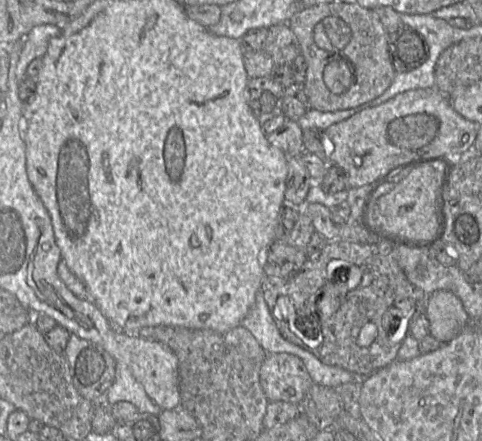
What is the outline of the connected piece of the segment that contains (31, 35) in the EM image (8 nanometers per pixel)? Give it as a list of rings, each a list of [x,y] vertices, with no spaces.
[[[43,24],[32,28],[22,40],[20,57],[16,66],[16,80],[26,77],[28,65],[36,58],[42,58],[49,41],[60,35],[62,25]]]

